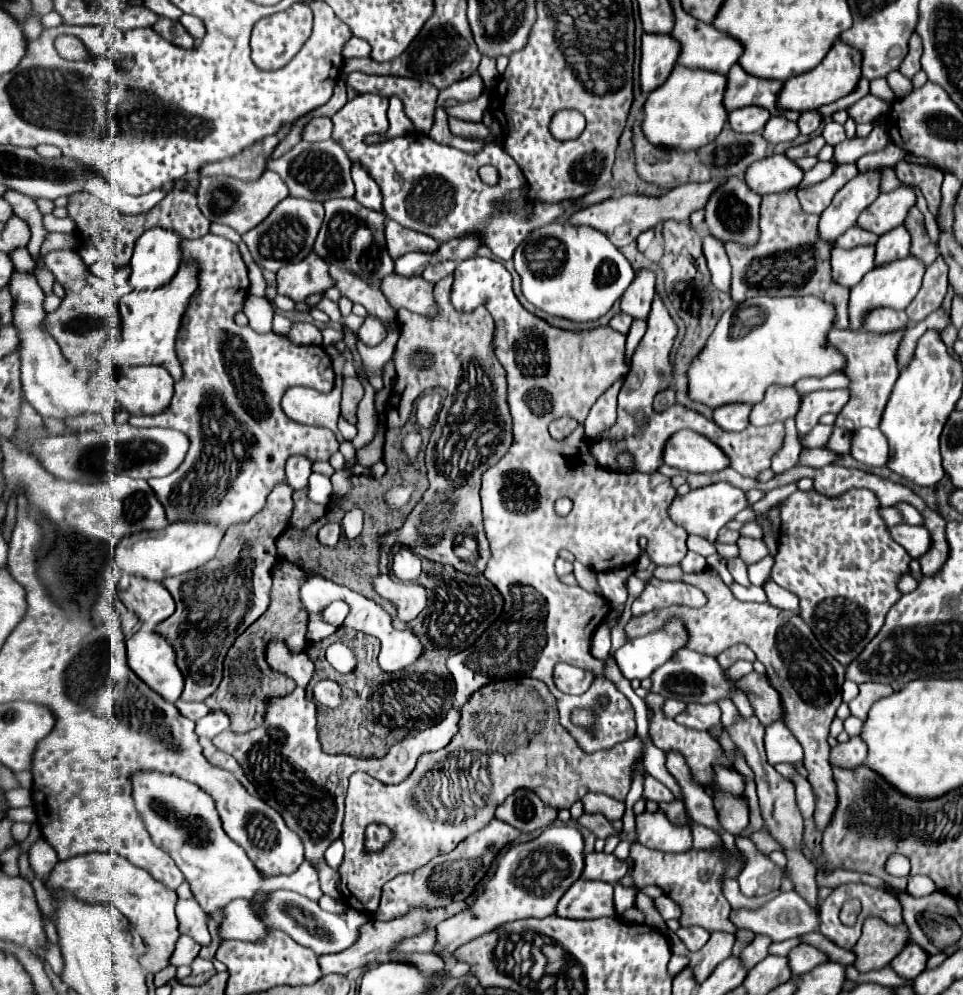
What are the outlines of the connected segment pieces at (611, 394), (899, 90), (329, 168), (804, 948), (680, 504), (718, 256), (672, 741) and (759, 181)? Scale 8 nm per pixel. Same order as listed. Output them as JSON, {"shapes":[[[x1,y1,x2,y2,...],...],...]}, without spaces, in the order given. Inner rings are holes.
{"shapes":[[[617,379,617,383,613,383,613,387,609,387,601,399,597,399,595,407,589,411,589,417,585,419,585,437,593,439,597,433,609,429,615,423,617,417,617,393,623,385,623,379]],[[891,71,887,79,889,79,889,87,891,87,891,91,895,93,895,97,897,97,897,99,905,97,905,95,907,95,907,93,913,89,911,79,903,77,899,71]],[[333,139,321,143,301,141,291,151,281,155,281,159,271,159,267,163,267,169,275,171,285,181,291,197,313,199,319,203,337,197,353,197,355,183,351,179,351,161,347,159,347,153]],[[801,943,801,945,793,947,793,949,787,953,787,961,789,961,789,969,793,971,793,975,799,975,799,973,807,973,807,971,811,971,815,965,827,961,827,957,825,957,821,951,813,949,811,945]],[[713,483,713,485,707,485,707,487,693,489,687,495,681,495,681,497,675,495,673,501,669,503,667,513,673,519,673,523,681,525,687,533,705,537,709,541,711,537,717,539,719,529,725,523,729,523,745,507,747,507,747,499,745,499,745,493,741,489,737,489,729,483]],[[707,235,703,239,703,253,707,257,707,267,711,271,711,281,713,285,723,291,729,293,729,283,731,283,731,265,729,259,725,255,725,247,721,245,721,241,717,241,715,237]],[[647,695,647,699,645,699,645,703,647,703,649,707,653,707,653,711,655,711,655,717,653,717,651,725,649,725,649,735,651,735,653,743,655,743,661,751,675,749,675,751,683,753,685,759,687,759,687,763,689,763,689,767,691,767,691,771,693,771,695,781,699,781,701,785,707,785,707,783,711,781,711,777,713,777,711,765,713,765,715,761,717,761,717,763,729,765,729,761,723,757,721,747,717,745,715,739,711,739,709,733,697,731,697,729,689,729,689,727,683,727,683,725,675,723,673,719,665,719,665,717,661,715,661,705,663,705,663,701,665,701,665,699,659,697,659,695]],[[771,155,751,165,747,169,745,181,755,193,767,195,795,189,803,181,803,175,805,171,787,155]]]}

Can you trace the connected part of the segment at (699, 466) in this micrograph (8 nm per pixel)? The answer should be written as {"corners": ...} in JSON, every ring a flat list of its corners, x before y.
{"corners":[[689,429,669,437,663,451,663,463,685,473,717,473,729,465,725,453,715,443]]}

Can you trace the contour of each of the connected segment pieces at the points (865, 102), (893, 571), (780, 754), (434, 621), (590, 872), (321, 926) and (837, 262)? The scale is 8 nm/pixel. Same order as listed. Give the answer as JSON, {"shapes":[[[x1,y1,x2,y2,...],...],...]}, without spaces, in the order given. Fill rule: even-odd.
{"shapes":[[[869,93,863,99,859,99,853,107,849,107,849,115,857,121,857,123,871,123,879,113,887,113,891,107,891,101,883,101,877,95]],[[851,489,851,491,847,491,845,495,841,495,841,497,837,497,837,499,829,499,829,497,825,497,825,495,817,493,817,491,795,491,791,497,783,499,777,507,779,507,779,513,781,513,781,533,779,533,777,555,773,557,773,559,775,559,775,565,773,565,773,571,771,571,771,579,773,579,777,585,789,589,791,593,795,593,795,595,799,597,799,601,801,601,801,605,799,605,799,607,801,607,801,609,799,609,799,615,803,617,803,621,811,627,811,631,815,633,815,637,817,637,817,641,821,643,821,647,823,647,827,653,831,653,843,667,847,667,853,659,857,659,857,655,865,649,865,645,879,633,879,629,881,629,881,625,883,625,883,621,885,621,885,615,887,615,889,607,901,597,901,593,899,593,899,589,897,589,897,579,899,579,899,575,901,575,903,571,909,571,909,561,911,561,911,557,909,557,909,553,907,553,899,543,895,543,895,541,889,537,887,527,885,527,885,521,883,521,883,519,879,517,879,513,877,513,879,501,877,501,877,497,875,497,869,489]],[[783,721,771,723,765,729,765,751,769,765,797,763,803,759,801,743,797,743,795,735,785,727]],[[449,567,447,573,447,585,443,585,443,577,441,577,441,587,435,587,435,593,431,595,427,607,419,613,417,619,413,619,411,623,407,623,405,627,411,629,419,641,423,643,423,655,409,665,403,671,395,671,395,673,385,673,379,663,377,663,377,653,379,653,379,639,365,635,365,633,347,633,349,627,339,627,339,631,335,631,329,639,323,639,323,643,309,643,305,653,309,655,309,659,313,659,315,663,315,673,313,679,309,683,309,689,315,681,321,679,333,679,335,683,339,683,341,687,341,707,337,709,319,709,317,713,317,729,319,729,319,741,323,745,325,753,331,755,351,755,357,759,377,759,383,757,391,745,399,743,401,739,407,739,409,735,441,721,445,717,445,713,453,707,453,683,451,683,451,675,447,673,445,667,445,659,463,651,465,647,471,647,475,643,475,639,501,615,503,609,503,597,499,595,499,591,481,575,481,577,469,577,465,573,453,571],[335,641,347,641,347,645,353,647,355,659,357,659,357,667,351,673,339,673,335,671,327,659,325,659,325,649,327,645,335,643]],[[593,851,585,855,585,869,581,879,597,879,607,883,617,883,617,879,627,875,625,861,617,859,613,853]],[[293,891,271,893,267,899,263,899,261,909,263,911,257,915,265,925,277,927,279,931,285,931,293,941,297,941,303,947,313,949,317,955,339,953,343,949,347,949,355,941,357,929,365,923,365,915,359,911,349,909,347,913,341,913,341,915,327,913,315,901,311,901,299,893,293,893]],[[855,247,855,249,833,249,831,255,831,275,833,281,843,287,855,287,865,273,873,269,875,247]]]}

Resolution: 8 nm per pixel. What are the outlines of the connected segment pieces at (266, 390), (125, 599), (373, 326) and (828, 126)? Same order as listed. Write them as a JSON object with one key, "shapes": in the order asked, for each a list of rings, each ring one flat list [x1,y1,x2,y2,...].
{"shapes":[[[203,235,201,239,193,239,193,241,181,241,181,263,195,263,199,267,199,273,197,273,197,293,191,295,189,303,187,303,187,309,185,309,185,315,181,319,181,331,177,333,177,343,175,343,175,351,177,351,177,359,183,367,183,377,179,381,175,381,173,389,173,401,169,405,169,409,163,413,163,415,153,415,153,417,129,417,129,425,133,427,169,427,169,429,175,429,175,431,181,431,189,437,191,441,191,447,187,451,187,457,183,459,183,463,167,477,155,477,155,479,149,479,149,485,153,487,157,499,161,501,161,505,165,507,165,513,167,513,167,519,169,523,175,523,175,521,201,521,201,523,217,523,217,527,221,527,221,531,225,531,229,525,237,525,237,523,245,523,249,521,255,513,261,511,263,503,265,503,265,497,271,493,271,489,275,487,275,483,283,481,285,477,285,461,291,457,291,455,309,455,309,459,315,461,329,461,329,457,339,449,339,441,335,437,335,433,331,429,325,429,325,427,307,427,307,425,301,425,293,419,289,419,283,409,281,409,281,397,283,393,293,387,294,385,305,385,305,387,311,387,311,389,317,389,319,392,329,393,333,389,333,379,335,379,335,373,333,373,333,367,331,367,331,359,329,355,323,351,323,347,317,347,317,345,311,345,311,347,303,347,303,345,293,345,285,335,279,335,279,333,257,333,253,331,251,327,239,327,235,321,233,321,233,313,243,311,243,303,249,293,249,279,247,279,247,267,241,259,241,253,237,249,237,245,229,239,223,239,223,237,217,237,217,235]],[[123,575,117,583,119,601,147,627,155,627,175,611,171,593,157,581]],[[367,317,365,323,361,325,361,329,357,331,357,335,359,335,359,341,365,343,367,347,377,347,381,341,385,341,387,331,385,331,385,327,379,323,377,317]],[[829,121,823,127,823,137,825,137,827,143,837,145,837,143,841,143,845,139,845,127,841,123,837,123,837,121]]]}

